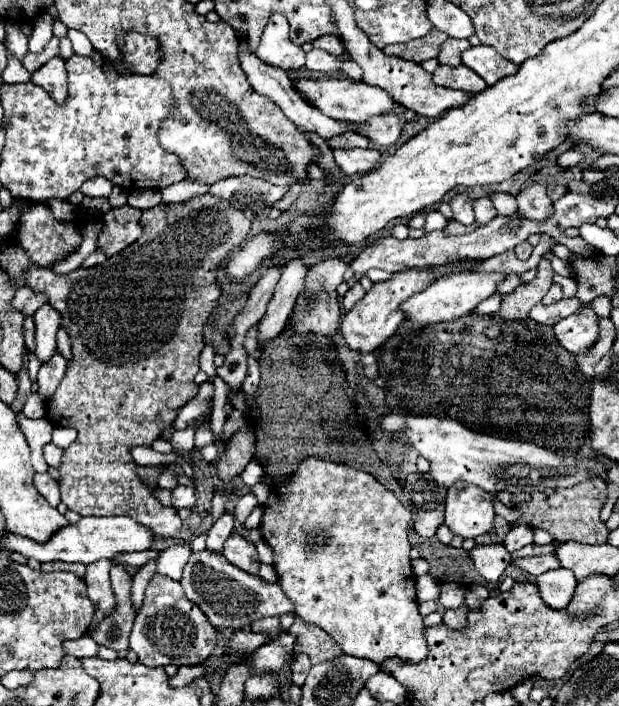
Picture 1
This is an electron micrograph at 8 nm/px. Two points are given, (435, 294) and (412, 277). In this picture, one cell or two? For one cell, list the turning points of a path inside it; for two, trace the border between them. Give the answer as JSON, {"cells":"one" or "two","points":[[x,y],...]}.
{"cells":"two","points":[[406,321],[406,314],[404,310],[401,310],[401,304],[404,304],[405,300],[408,300],[411,296],[428,288],[440,274]]}

